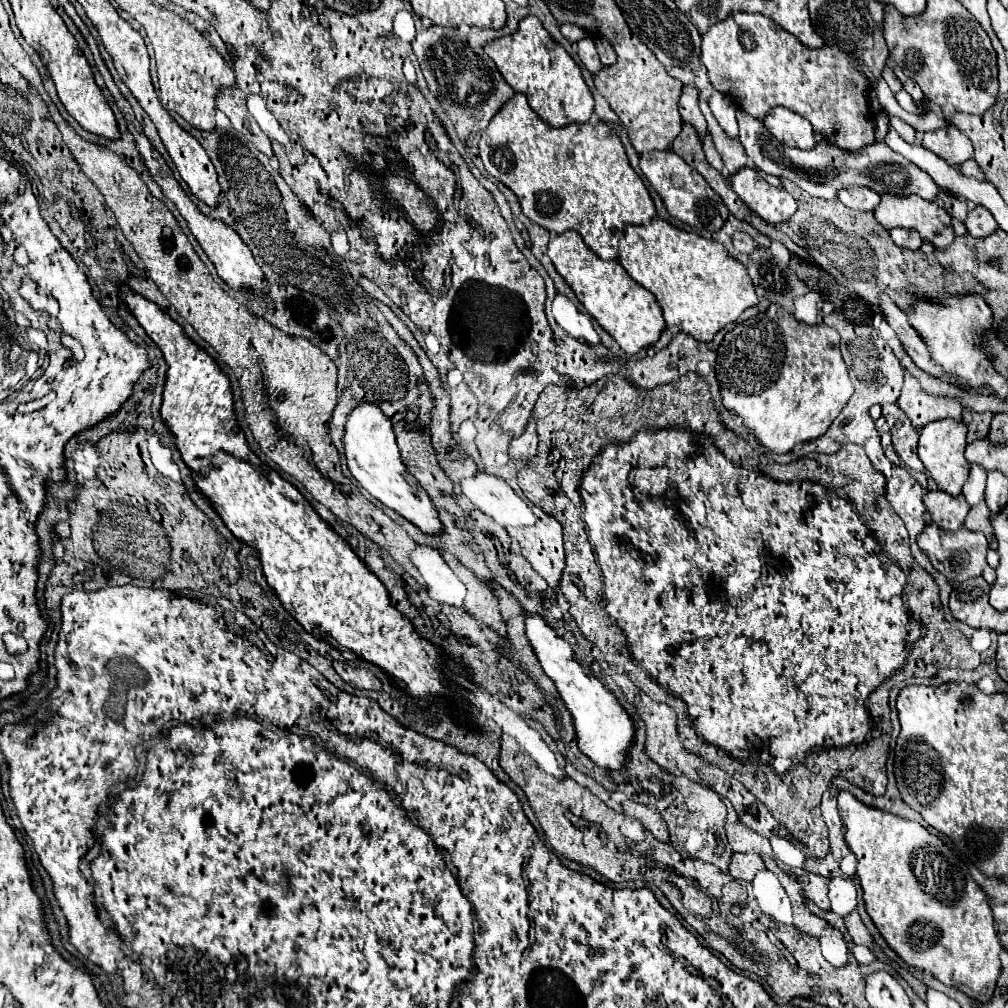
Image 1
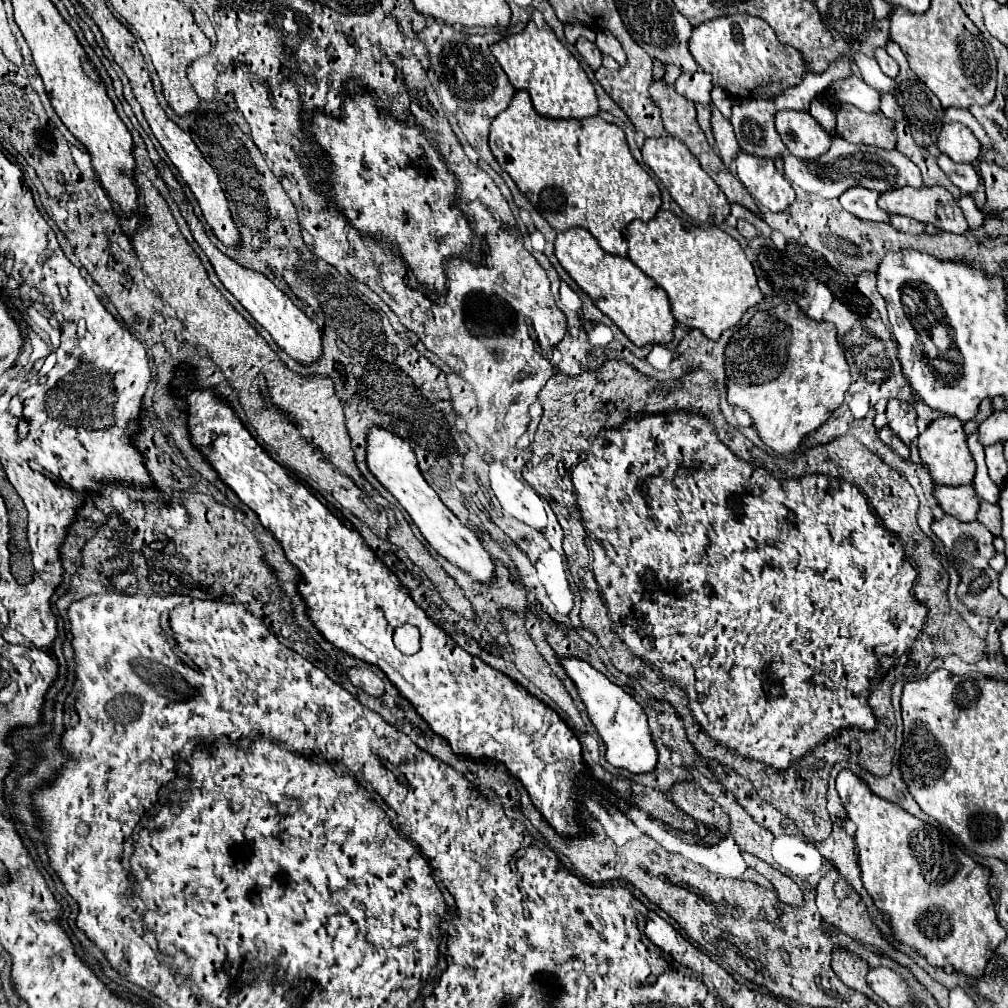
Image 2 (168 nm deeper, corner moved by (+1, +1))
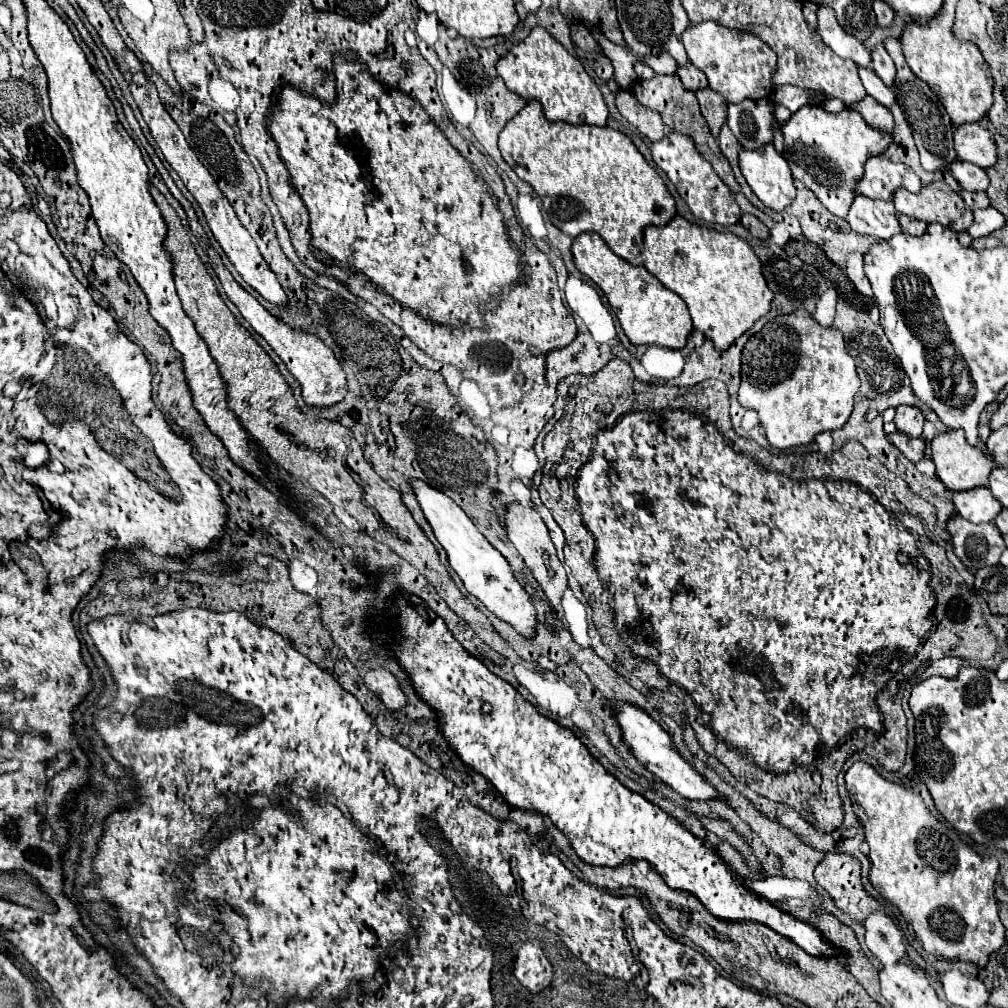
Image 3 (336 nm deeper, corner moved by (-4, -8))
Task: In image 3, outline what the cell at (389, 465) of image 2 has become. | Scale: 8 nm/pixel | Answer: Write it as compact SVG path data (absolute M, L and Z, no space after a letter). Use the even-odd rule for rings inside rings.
M413 480L411 486L415 490L415 496L417 496L417 500L425 512L425 518L429 520L437 540L447 550L451 568L463 580L467 592L473 594L479 602L483 602L483 606L489 612L493 612L499 620L511 624L521 636L525 636L529 640L535 638L537 636L537 632L535 632L537 616L535 616L533 600L527 594L527 590L521 586L521 582L513 576L513 570L511 570L509 562L501 556L501 552L497 548L493 548L493 544L477 530L477 526L471 522L471 518L449 496L431 488L429 484L423 484L421 480Z

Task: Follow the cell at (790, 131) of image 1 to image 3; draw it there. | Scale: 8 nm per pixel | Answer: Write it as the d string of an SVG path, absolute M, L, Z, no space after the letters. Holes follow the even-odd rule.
M803 106L783 126L783 138L783 158L791 164L793 178L803 182L815 196L819 196L819 202L839 218L847 216L867 158L881 156L893 142L893 134L869 126L863 116L849 106L839 114L827 112L823 106Z

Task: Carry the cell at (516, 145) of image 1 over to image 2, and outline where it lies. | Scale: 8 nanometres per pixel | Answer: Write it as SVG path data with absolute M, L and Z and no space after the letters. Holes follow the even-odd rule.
M516 91L508 109L504 109L490 125L488 147L496 157L498 165L514 179L520 193L528 197L536 211L548 221L556 231L566 231L572 227L582 227L592 233L600 247L610 255L624 257L628 251L628 223L634 219L650 221L660 209L660 191L654 179L634 161L628 151L624 131L604 119L546 119L540 117L530 101L528 91Z

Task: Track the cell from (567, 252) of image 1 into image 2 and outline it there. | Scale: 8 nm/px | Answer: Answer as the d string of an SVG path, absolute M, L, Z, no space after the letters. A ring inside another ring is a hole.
M568 229L558 233L554 243L554 255L568 271L572 281L594 301L594 305L610 317L618 329L636 345L670 343L674 335L674 317L666 291L646 277L630 259L608 255L598 241L584 229Z

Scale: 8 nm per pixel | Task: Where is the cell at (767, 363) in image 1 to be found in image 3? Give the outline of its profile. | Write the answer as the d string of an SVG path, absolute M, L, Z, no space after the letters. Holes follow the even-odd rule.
M807 310L777 316L743 348L739 402L755 410L769 444L777 450L813 442L815 434L841 428L853 410L859 390L855 360L847 354L843 334L821 326Z

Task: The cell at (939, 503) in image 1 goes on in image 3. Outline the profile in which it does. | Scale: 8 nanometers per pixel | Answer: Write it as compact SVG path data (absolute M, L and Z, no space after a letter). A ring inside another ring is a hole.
M973 488L965 492L953 492L957 512L971 522L991 522L1003 510L1001 502L991 494L989 488Z

